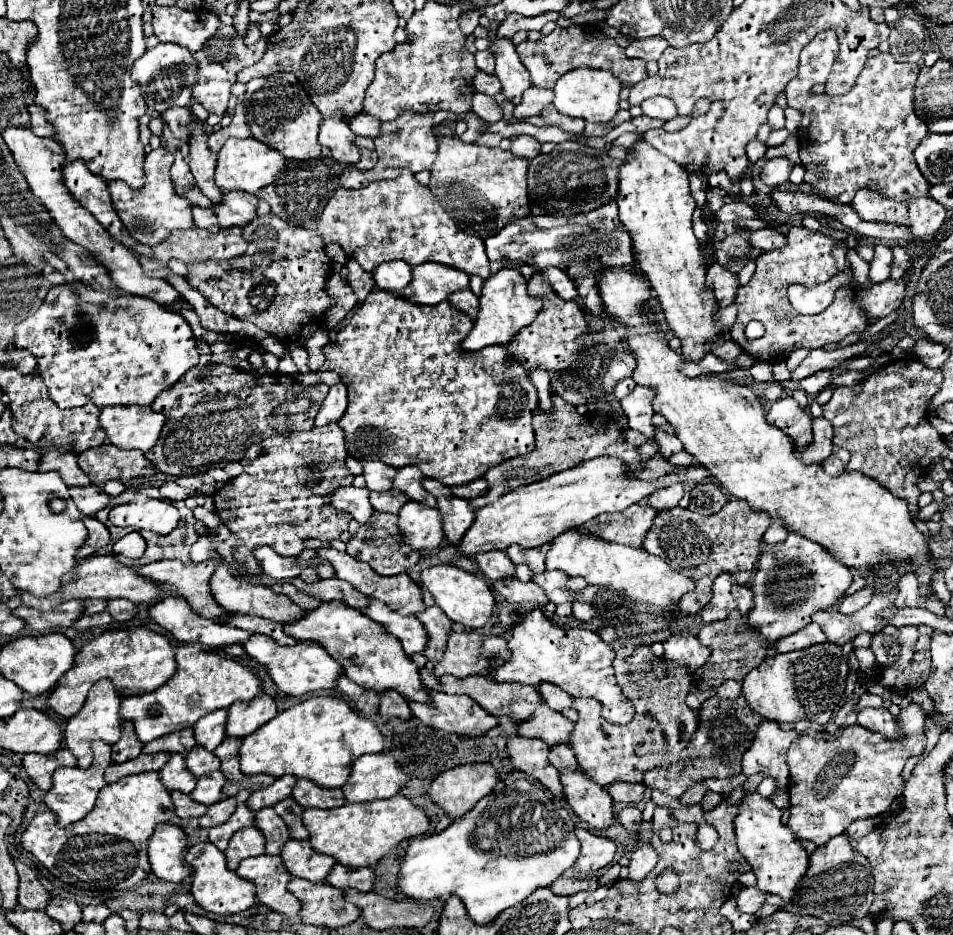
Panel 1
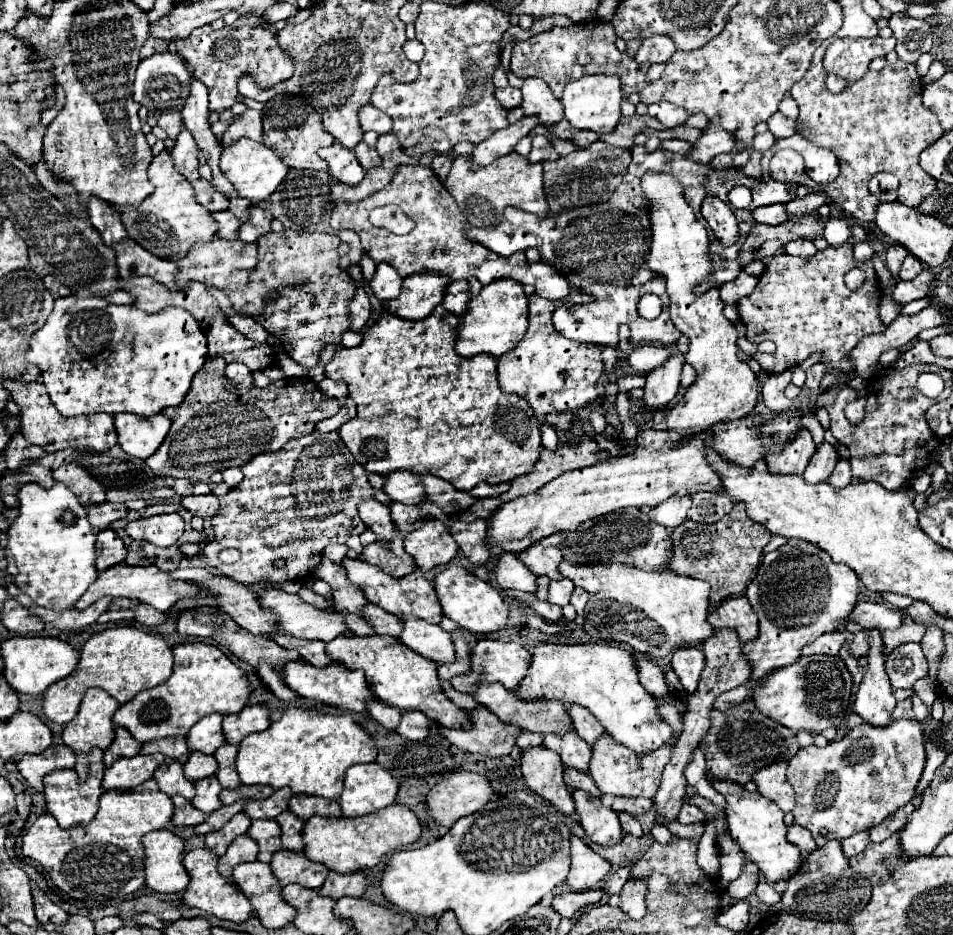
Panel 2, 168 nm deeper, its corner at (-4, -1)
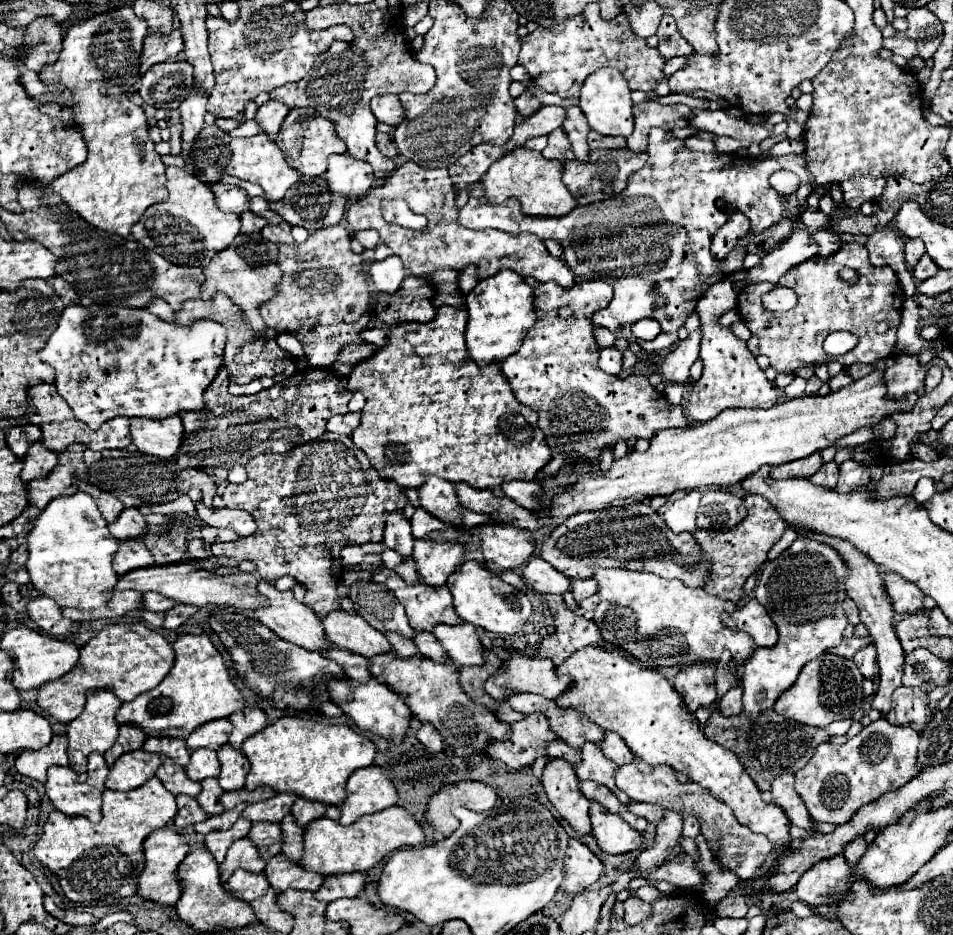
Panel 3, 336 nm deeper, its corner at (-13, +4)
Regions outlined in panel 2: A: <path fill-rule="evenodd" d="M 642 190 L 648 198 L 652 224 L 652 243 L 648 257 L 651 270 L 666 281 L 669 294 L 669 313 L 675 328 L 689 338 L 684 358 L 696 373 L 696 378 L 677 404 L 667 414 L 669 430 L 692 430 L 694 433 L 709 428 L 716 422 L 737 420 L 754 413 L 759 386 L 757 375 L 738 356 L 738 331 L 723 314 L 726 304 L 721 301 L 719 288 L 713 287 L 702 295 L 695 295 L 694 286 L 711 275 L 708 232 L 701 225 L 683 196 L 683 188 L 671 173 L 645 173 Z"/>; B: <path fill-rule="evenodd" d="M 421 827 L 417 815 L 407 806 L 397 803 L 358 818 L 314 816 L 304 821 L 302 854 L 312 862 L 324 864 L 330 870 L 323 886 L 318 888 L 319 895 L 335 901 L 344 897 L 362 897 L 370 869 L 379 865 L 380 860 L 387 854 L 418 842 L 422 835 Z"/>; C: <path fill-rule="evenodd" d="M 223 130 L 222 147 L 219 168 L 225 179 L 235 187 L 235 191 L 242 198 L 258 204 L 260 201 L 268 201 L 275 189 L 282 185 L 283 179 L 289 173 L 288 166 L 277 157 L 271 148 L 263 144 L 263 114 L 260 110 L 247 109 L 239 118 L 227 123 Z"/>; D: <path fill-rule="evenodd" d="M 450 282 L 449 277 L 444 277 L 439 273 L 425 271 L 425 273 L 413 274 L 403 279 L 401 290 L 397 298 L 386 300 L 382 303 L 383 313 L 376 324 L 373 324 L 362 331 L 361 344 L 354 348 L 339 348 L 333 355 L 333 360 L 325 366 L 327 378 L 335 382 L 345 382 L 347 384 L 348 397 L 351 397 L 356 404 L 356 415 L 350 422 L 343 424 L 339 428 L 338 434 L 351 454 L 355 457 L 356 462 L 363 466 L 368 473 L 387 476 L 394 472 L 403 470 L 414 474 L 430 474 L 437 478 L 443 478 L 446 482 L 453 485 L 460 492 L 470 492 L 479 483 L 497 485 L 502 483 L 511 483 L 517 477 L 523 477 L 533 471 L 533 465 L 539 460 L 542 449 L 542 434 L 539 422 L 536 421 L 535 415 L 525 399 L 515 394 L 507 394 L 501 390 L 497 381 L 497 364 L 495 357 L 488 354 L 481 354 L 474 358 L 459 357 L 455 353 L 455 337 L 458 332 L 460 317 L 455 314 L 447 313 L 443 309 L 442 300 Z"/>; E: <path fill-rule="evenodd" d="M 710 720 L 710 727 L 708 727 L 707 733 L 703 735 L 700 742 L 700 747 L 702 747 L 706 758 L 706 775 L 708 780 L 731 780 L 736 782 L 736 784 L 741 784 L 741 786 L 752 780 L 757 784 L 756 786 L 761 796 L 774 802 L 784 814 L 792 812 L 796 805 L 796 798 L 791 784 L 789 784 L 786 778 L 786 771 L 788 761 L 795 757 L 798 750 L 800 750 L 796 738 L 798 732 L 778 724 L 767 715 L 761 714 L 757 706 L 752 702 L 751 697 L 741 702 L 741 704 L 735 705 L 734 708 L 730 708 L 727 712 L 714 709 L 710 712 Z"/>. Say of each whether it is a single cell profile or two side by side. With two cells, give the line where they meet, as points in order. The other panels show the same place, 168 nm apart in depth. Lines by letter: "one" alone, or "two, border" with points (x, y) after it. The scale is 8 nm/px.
A: one
B: two, border (330, 871), (345, 874), (362, 870), (367, 872)
C: two, border (261, 141), (240, 137), (223, 147)
D: two, border (441, 305), (439, 304), (429, 315), (416, 321), (383, 312)
E: two, border (787, 763), (784, 760), (774, 761), (762, 767), (752, 779)

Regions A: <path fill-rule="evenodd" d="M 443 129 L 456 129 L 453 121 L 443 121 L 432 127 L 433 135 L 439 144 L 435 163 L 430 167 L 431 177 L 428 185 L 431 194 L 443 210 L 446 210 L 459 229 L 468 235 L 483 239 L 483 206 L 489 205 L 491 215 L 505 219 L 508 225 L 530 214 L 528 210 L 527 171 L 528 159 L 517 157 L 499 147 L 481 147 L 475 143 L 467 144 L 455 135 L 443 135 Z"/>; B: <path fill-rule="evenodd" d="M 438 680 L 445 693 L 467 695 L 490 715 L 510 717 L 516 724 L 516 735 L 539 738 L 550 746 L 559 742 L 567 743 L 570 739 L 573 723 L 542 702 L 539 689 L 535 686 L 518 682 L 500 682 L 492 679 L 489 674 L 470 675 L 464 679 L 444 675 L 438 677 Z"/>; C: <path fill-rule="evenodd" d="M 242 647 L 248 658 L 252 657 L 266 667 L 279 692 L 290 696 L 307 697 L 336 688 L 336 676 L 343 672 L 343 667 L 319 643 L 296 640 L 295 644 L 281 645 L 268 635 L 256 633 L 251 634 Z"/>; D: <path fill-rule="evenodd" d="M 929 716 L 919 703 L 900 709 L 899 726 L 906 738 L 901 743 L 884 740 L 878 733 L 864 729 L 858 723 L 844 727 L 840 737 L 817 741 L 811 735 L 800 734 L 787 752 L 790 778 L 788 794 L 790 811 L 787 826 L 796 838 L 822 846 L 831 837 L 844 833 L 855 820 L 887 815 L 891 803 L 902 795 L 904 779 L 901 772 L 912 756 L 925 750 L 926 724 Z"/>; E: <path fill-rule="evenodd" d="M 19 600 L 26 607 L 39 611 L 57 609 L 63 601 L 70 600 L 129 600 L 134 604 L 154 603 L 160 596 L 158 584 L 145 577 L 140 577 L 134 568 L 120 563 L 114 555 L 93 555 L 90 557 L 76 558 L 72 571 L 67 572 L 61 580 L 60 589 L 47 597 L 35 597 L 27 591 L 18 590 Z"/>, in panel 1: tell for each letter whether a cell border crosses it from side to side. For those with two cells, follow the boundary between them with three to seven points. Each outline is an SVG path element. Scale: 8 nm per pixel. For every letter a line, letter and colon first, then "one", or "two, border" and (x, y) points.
A: one
B: two, border (541, 701), (531, 714), (515, 723)
C: one
D: one
E: one

